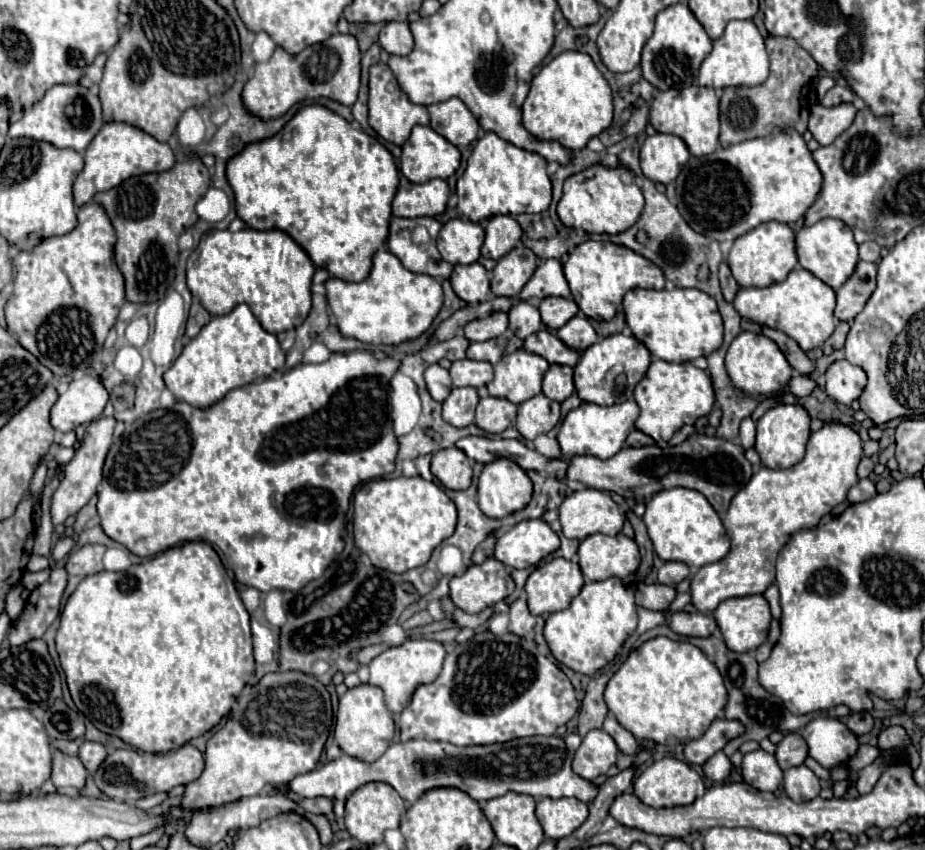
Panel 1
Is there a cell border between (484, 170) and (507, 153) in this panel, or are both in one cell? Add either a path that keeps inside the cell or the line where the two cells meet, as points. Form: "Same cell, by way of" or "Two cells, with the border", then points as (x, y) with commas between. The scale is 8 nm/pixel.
Same cell, by way of (494, 162)

